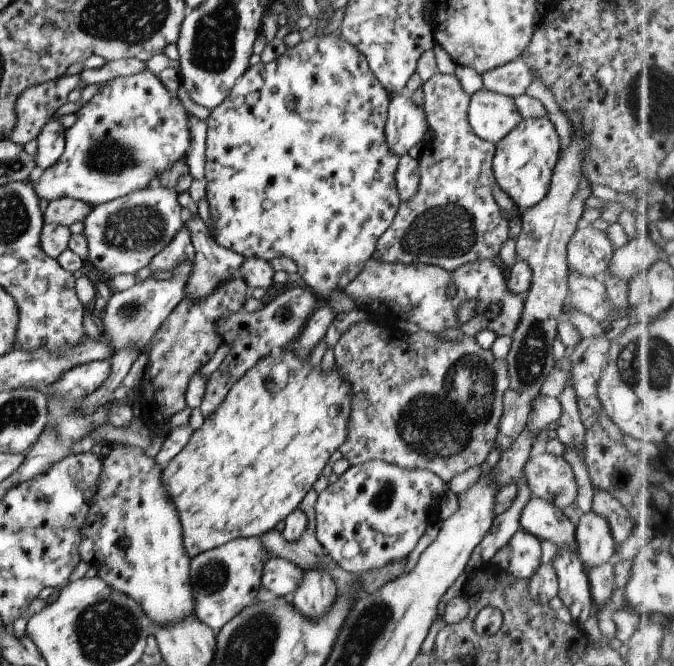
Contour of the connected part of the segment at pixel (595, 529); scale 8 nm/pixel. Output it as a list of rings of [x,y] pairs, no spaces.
[[[593,511],[583,513],[574,534],[578,559],[584,571],[610,560],[615,544],[604,518]]]

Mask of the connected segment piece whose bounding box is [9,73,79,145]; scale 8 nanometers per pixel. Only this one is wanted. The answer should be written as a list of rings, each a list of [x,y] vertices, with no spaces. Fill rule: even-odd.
[[[79,73],[69,76],[61,75],[59,78],[25,88],[15,100],[15,124],[9,134],[9,140],[13,144],[23,145],[35,138],[42,126],[53,116],[53,113],[75,95],[77,82],[79,82]]]

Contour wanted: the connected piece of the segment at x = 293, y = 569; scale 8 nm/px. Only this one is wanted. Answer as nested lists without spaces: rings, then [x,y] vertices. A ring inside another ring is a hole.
[[[276,557],[268,558],[261,570],[261,586],[267,592],[273,592],[278,597],[291,600],[293,592],[297,590],[303,569],[288,560]]]

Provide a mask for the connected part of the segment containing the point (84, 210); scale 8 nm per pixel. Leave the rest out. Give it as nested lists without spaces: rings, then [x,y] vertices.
[[[61,197],[49,201],[42,213],[44,224],[51,223],[69,226],[82,220],[91,212],[91,206],[75,200],[75,198]]]

